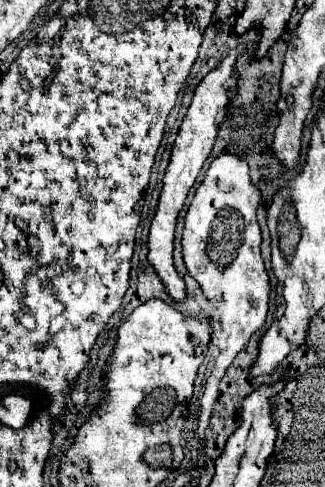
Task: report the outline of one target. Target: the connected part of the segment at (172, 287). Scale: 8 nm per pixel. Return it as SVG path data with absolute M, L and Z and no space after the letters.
M240 44L236 50L230 52L230 56L226 56L218 68L214 68L210 74L204 76L204 80L196 86L194 96L192 96L192 104L184 116L184 122L178 130L178 136L174 140L174 148L172 148L172 156L170 156L170 164L166 168L164 174L164 186L160 192L160 200L158 200L158 208L150 226L150 234L148 234L148 262L150 266L156 270L158 278L162 280L168 296L172 296L174 302L184 302L186 300L186 286L184 280L176 274L174 264L172 264L172 240L174 240L174 228L176 228L176 218L178 212L184 206L184 200L190 192L190 188L194 186L206 158L212 152L216 134L218 134L218 126L220 122L226 118L226 108L230 104L230 98L234 96L234 88L236 88L236 78L234 78L234 62L236 58L244 52L244 44Z

